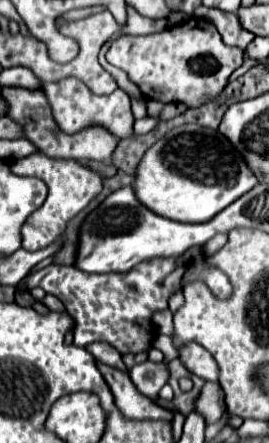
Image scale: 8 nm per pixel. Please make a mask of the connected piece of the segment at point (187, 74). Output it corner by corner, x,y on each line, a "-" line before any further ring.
189,18
189,22
169,26
157,34
119,36
107,52
107,62
125,70
147,100
183,102
189,108
197,108
219,96
231,72
243,64
243,54
225,46
211,22

